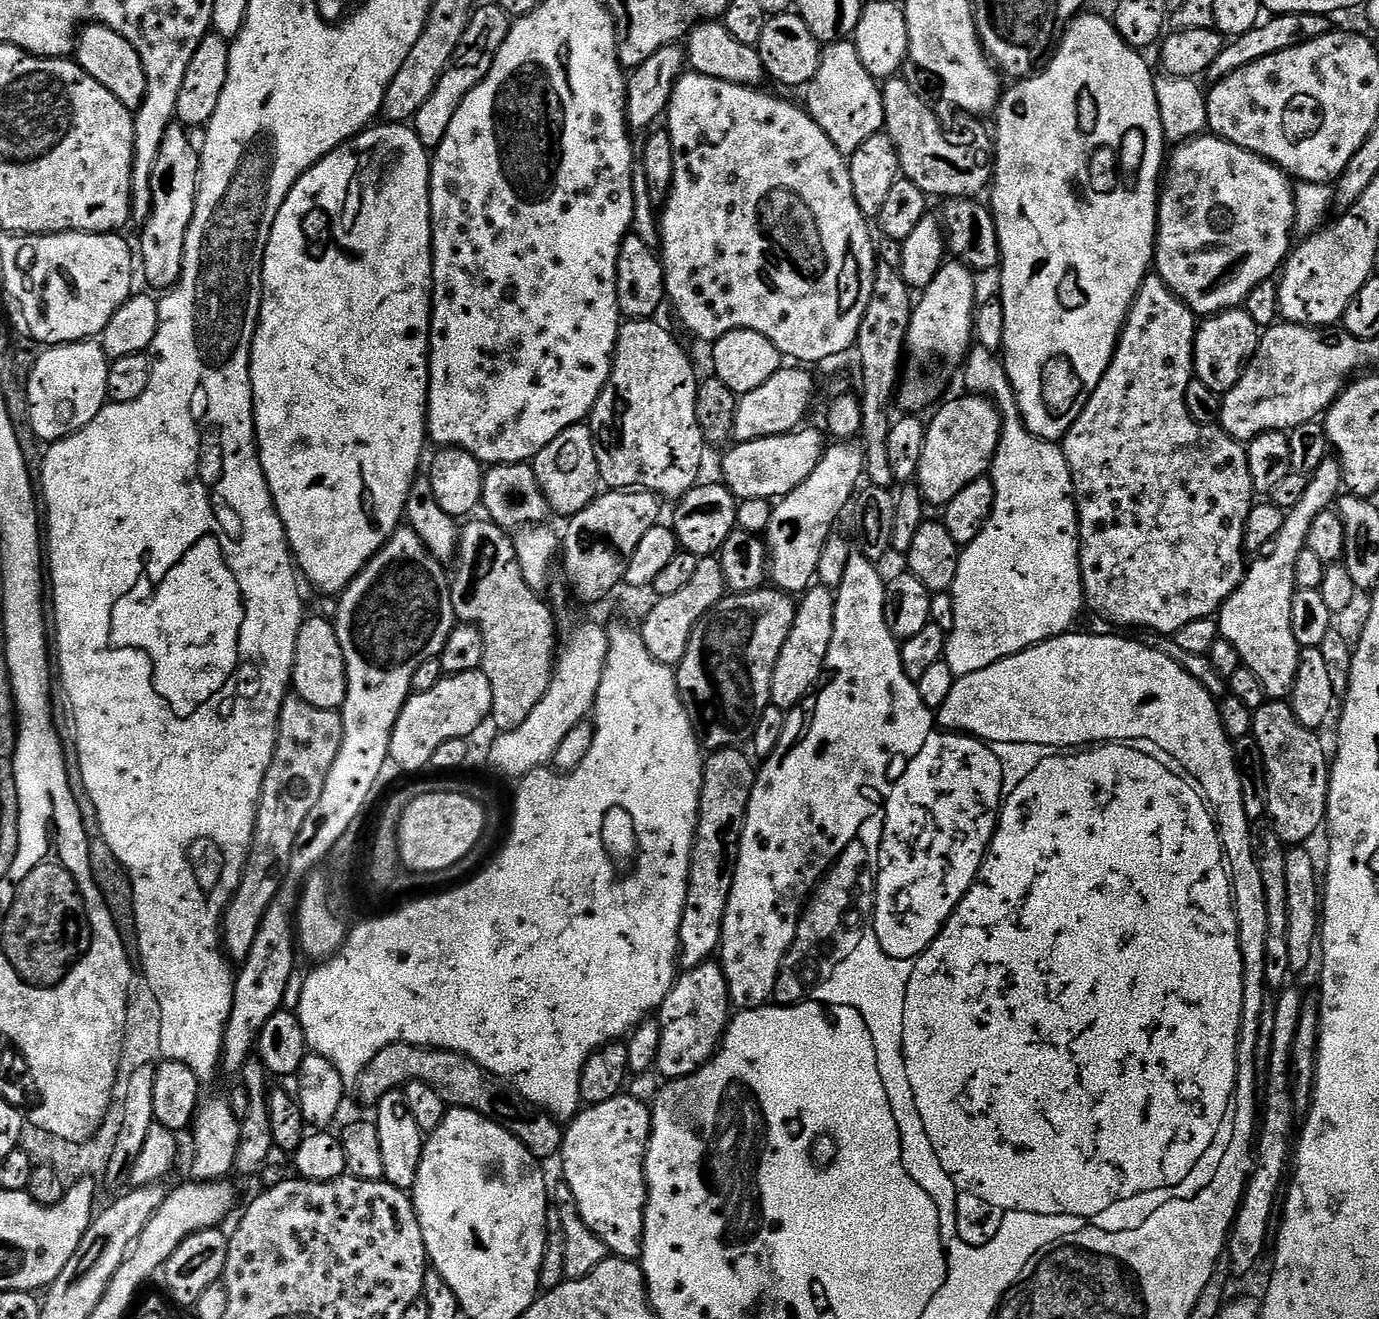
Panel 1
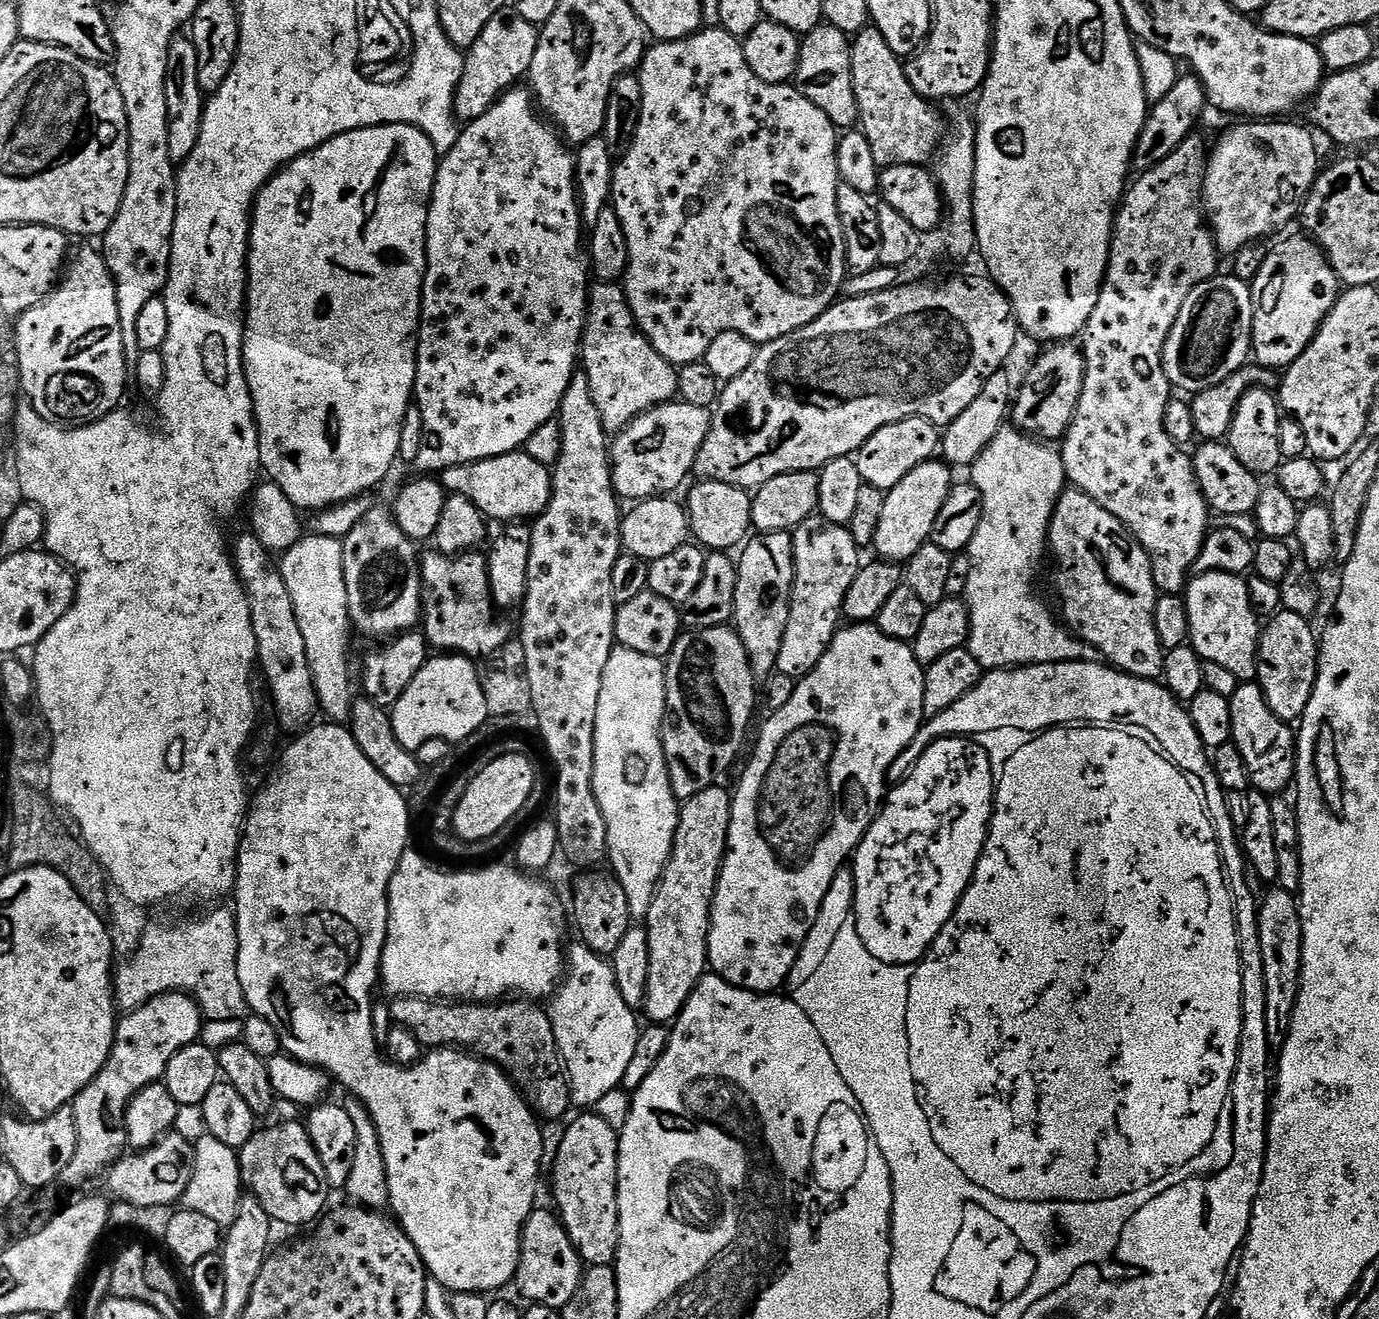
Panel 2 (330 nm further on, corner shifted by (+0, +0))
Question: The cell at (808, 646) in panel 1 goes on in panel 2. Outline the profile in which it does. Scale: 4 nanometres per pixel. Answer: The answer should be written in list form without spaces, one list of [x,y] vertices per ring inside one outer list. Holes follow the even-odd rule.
[[[813,514],[794,529],[792,536],[796,577],[792,587],[790,618],[782,638],[776,672],[803,678],[818,666],[822,654],[842,624],[843,600],[862,567],[861,545],[854,542],[851,527],[835,524],[821,514]]]

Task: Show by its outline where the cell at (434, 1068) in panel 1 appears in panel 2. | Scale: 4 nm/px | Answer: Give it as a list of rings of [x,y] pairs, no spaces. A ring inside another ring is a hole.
[[[398,996],[391,1001],[393,1021],[399,1027],[410,1030],[414,1038],[423,1044],[425,1049],[459,1048],[473,1053],[482,1060],[490,1060],[493,1064],[507,1072],[516,1085],[520,1095],[524,1097],[528,1107],[537,1117],[545,1121],[563,1121],[568,1110],[573,1107],[571,1100],[571,1086],[565,1071],[564,1061],[561,1059],[559,1046],[556,1045],[554,1026],[549,1013],[540,1009],[536,1002],[525,1002],[516,998],[513,1004],[508,1002],[441,1002],[426,1000],[423,996]]]

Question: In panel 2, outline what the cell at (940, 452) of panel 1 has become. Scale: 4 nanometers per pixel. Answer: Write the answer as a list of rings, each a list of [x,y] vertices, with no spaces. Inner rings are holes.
[[[943,459],[927,460],[922,462],[922,466],[914,466],[914,470],[910,470],[910,474],[898,482],[898,486],[886,493],[874,541],[874,549],[881,561],[906,562],[918,554],[923,544],[931,541],[934,522],[938,522],[938,513],[954,486],[951,471],[953,469]]]

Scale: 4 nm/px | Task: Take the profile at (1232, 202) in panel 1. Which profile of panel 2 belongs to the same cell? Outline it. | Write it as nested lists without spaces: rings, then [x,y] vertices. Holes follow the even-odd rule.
[[[1236,122],[1229,132],[1221,134],[1216,145],[1211,145],[1203,174],[1202,211],[1221,253],[1240,252],[1248,244],[1263,241],[1263,236],[1286,227],[1295,216],[1297,219],[1301,215],[1322,163],[1311,134],[1288,123],[1292,122]]]

